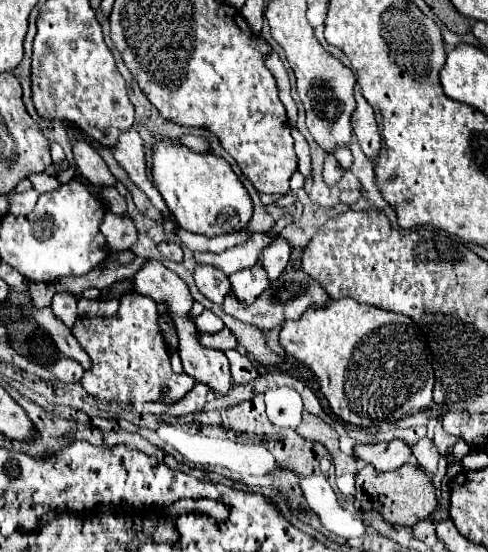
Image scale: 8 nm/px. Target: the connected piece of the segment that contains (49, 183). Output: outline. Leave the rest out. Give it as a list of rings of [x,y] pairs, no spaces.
[[[33,173],[27,179],[31,181],[31,185],[37,193],[47,193],[47,191],[53,191],[55,187],[59,187],[59,181],[47,173]]]

